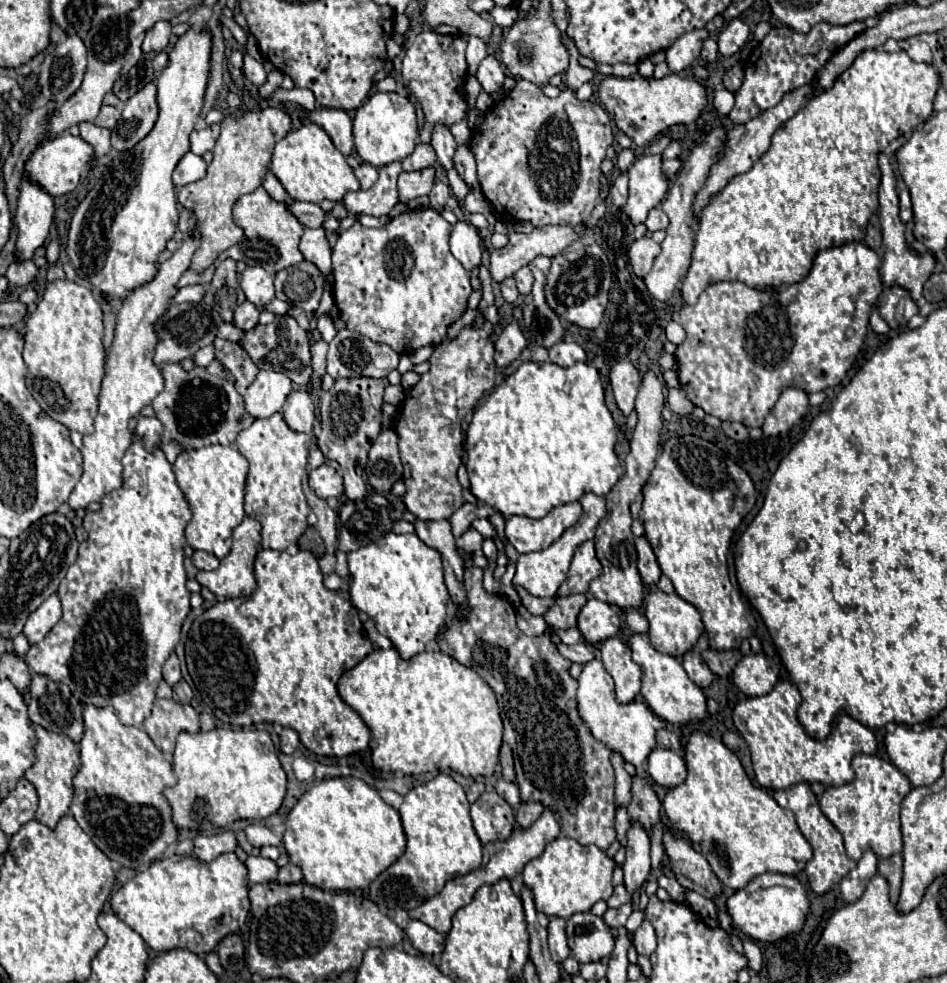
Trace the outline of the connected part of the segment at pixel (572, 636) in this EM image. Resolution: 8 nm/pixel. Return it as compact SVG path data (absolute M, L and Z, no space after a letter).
M548 629L550 633L558 633L560 635L560 639L562 639L562 643L566 643L566 645L574 645L574 643L578 643L580 641L580 633L578 633L578 629L568 629L568 631L556 631L556 629Z

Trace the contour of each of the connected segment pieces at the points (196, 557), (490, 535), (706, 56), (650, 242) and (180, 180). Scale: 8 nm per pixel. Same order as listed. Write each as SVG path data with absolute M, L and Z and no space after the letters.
M194 551L192 561L198 569L204 569L204 571L212 571L220 565L220 561L212 553L206 553L206 551Z
M476 519L476 521L472 523L472 527L474 527L484 539L496 539L496 537L498 537L496 529L490 525L488 519Z
M708 37L704 43L702 43L702 53L700 57L706 61L706 63L714 63L716 61L716 55L718 55L718 45L712 37Z
M642 237L638 241L634 241L628 249L628 257L632 263L632 269L638 277L646 277L654 265L654 259L660 253L660 245L652 239L652 237Z
M188 151L176 165L174 169L174 175L172 175L172 181L176 187L182 187L182 185L188 185L188 183L194 183L194 181L200 181L204 179L206 175L206 161L200 157L200 155L194 155L192 151Z

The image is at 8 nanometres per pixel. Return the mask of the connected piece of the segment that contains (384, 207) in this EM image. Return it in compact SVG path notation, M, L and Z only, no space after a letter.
M400 161L388 163L378 169L378 181L368 191L356 191L342 197L342 205L352 215L388 215L390 209L398 203L398 185L396 179L402 167Z

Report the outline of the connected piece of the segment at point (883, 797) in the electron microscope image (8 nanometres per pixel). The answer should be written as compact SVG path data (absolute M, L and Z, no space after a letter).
M858 753L852 759L854 779L840 787L826 787L820 797L822 813L834 823L842 833L846 853L850 859L858 861L864 851L872 849L878 857L886 859L902 851L902 833L900 833L900 805L910 793L910 781L890 763L878 755Z

